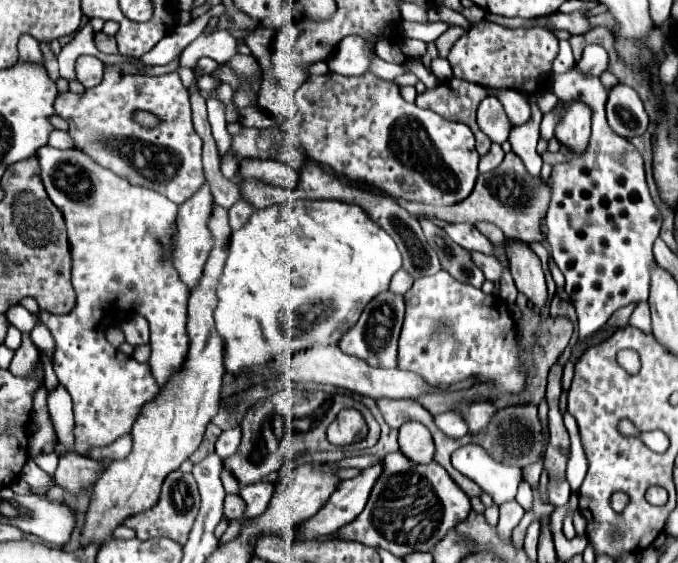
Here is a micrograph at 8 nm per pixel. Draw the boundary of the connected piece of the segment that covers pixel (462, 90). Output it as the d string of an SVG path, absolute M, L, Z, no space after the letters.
M452 78L448 82L442 82L434 90L426 90L424 94L418 94L416 106L428 108L446 120L466 124L476 136L476 150L480 154L486 154L492 142L476 124L476 108L484 98L486 98L486 90L482 86Z

